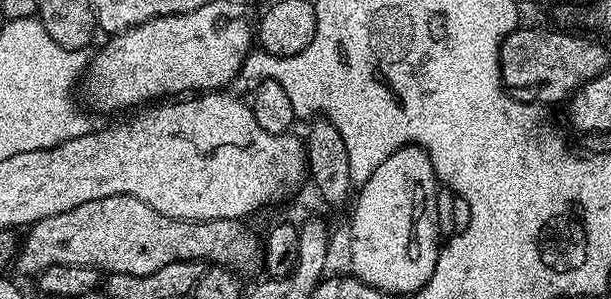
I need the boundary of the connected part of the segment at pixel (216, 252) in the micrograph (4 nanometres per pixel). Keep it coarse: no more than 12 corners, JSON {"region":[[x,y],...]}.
{"region":[[128,195],[25,230],[30,279],[53,265],[152,275],[173,261],[242,271],[241,220],[174,221]]}

